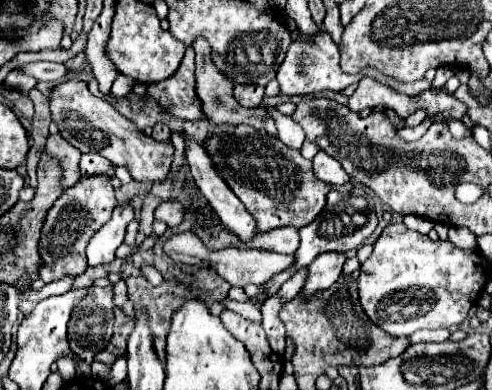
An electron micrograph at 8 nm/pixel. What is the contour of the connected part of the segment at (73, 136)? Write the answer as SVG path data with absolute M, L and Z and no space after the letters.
M65 82L51 92L51 114L61 136L81 152L95 152L111 160L113 166L125 166L137 182L165 182L173 162L173 146L153 142L131 120L119 114L111 104L93 96L85 82Z

